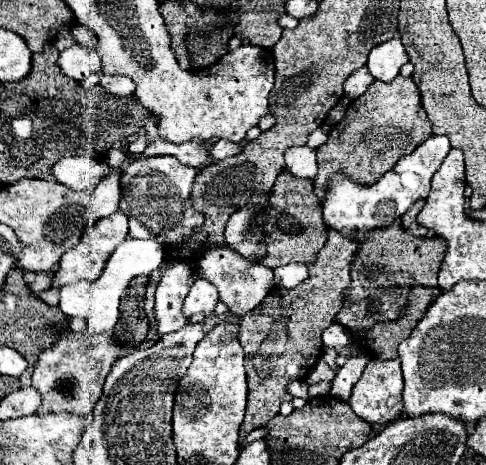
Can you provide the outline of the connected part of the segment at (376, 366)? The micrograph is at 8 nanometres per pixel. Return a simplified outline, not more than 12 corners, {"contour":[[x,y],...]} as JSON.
{"contour":[[372,358],[348,404],[386,426],[404,410],[400,360]]}

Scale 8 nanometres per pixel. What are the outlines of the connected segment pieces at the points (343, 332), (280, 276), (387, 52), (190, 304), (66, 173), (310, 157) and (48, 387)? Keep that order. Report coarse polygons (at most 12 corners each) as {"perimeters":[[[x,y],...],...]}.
{"perimeters":[[[332,324],[324,330],[324,346],[344,348],[352,334],[344,326]],[[306,264],[274,270],[274,284],[296,288],[308,278]],[[396,36],[372,48],[366,66],[392,82],[410,56]],[[198,280],[184,302],[186,318],[210,316],[218,302],[216,286]],[[86,156],[64,158],[56,180],[74,192],[92,194],[110,168]],[[292,146],[284,152],[286,170],[299,178],[318,174],[316,150]],[[64,332],[34,364],[36,414],[90,418],[114,332]]]}

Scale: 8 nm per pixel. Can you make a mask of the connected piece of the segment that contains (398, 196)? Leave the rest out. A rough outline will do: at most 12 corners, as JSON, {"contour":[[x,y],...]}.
{"contour":[[432,136],[370,186],[332,174],[324,222],[358,244],[392,224],[448,156]]}

